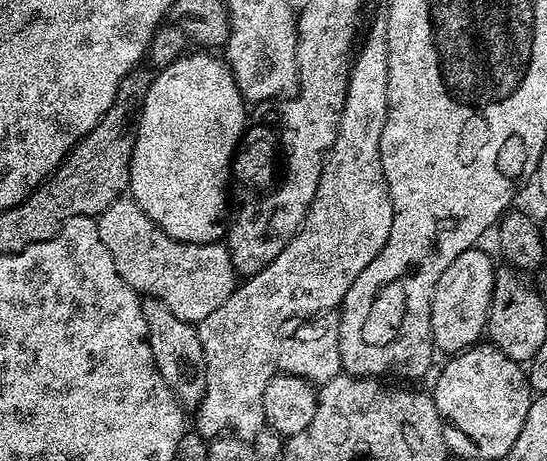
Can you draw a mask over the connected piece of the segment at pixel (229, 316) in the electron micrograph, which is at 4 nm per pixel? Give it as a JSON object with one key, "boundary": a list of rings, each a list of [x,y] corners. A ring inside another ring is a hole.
{"boundary":[[[378,16],[371,24],[366,43],[361,46],[362,43],[352,58],[346,99],[338,121],[338,135],[326,156],[316,196],[304,216],[302,226],[296,236],[288,240],[284,252],[280,252],[280,256],[268,264],[268,268],[249,275],[243,281],[246,282],[243,286],[242,283],[235,285],[232,296],[228,296],[228,300],[224,300],[224,304],[220,304],[212,316],[197,323],[200,344],[204,348],[206,391],[196,407],[198,415],[192,418],[192,426],[201,438],[213,440],[231,434],[235,438],[250,440],[266,426],[262,397],[268,380],[276,373],[276,367],[270,361],[276,358],[282,322],[293,323],[295,320],[337,311],[356,276],[360,276],[360,272],[364,272],[364,268],[376,260],[380,248],[384,248],[388,240],[388,232],[392,232],[394,209],[380,160],[380,136],[384,132],[384,120],[390,107],[386,17]]]}

